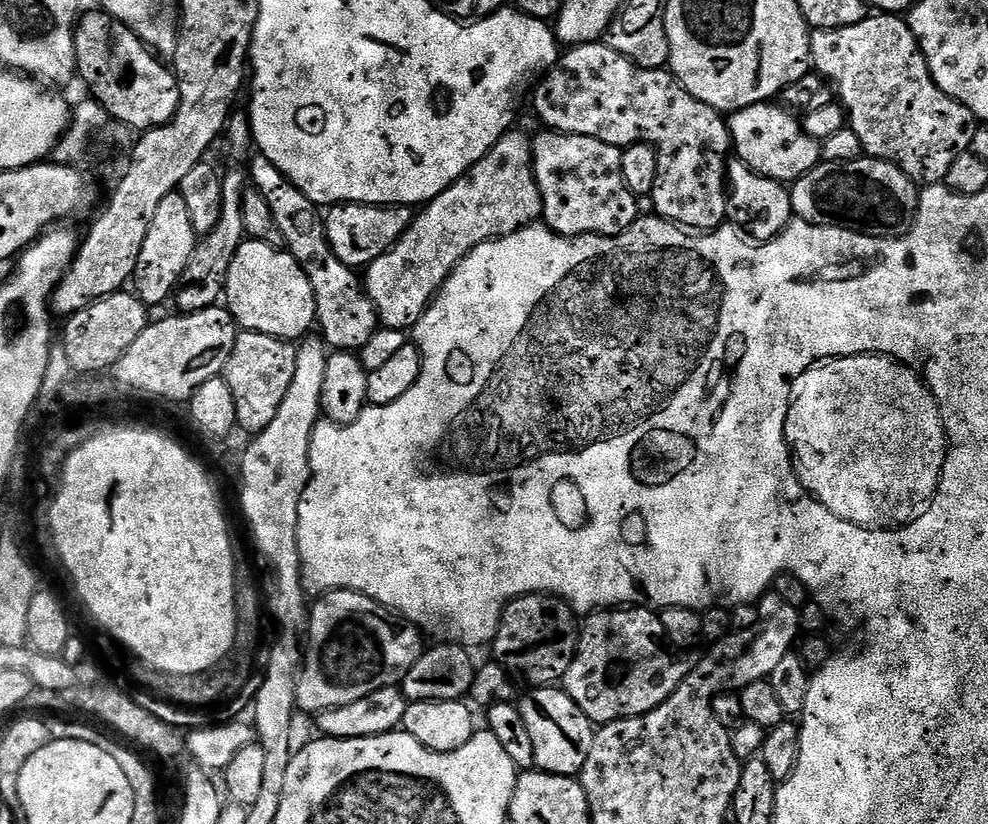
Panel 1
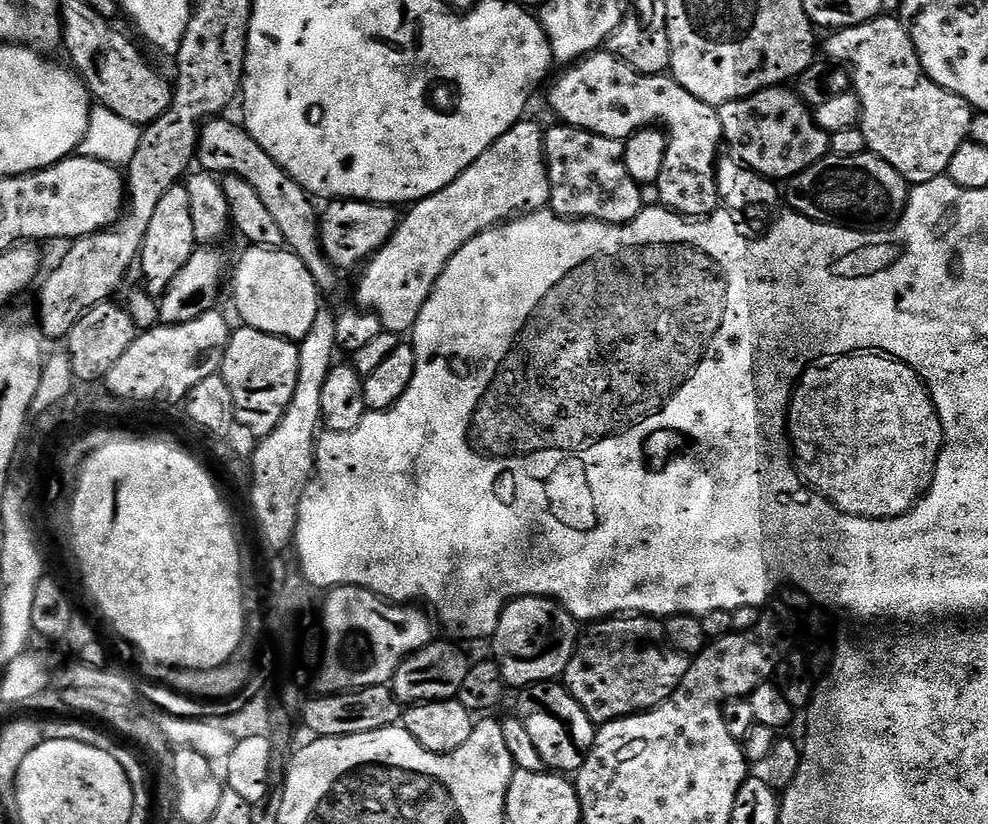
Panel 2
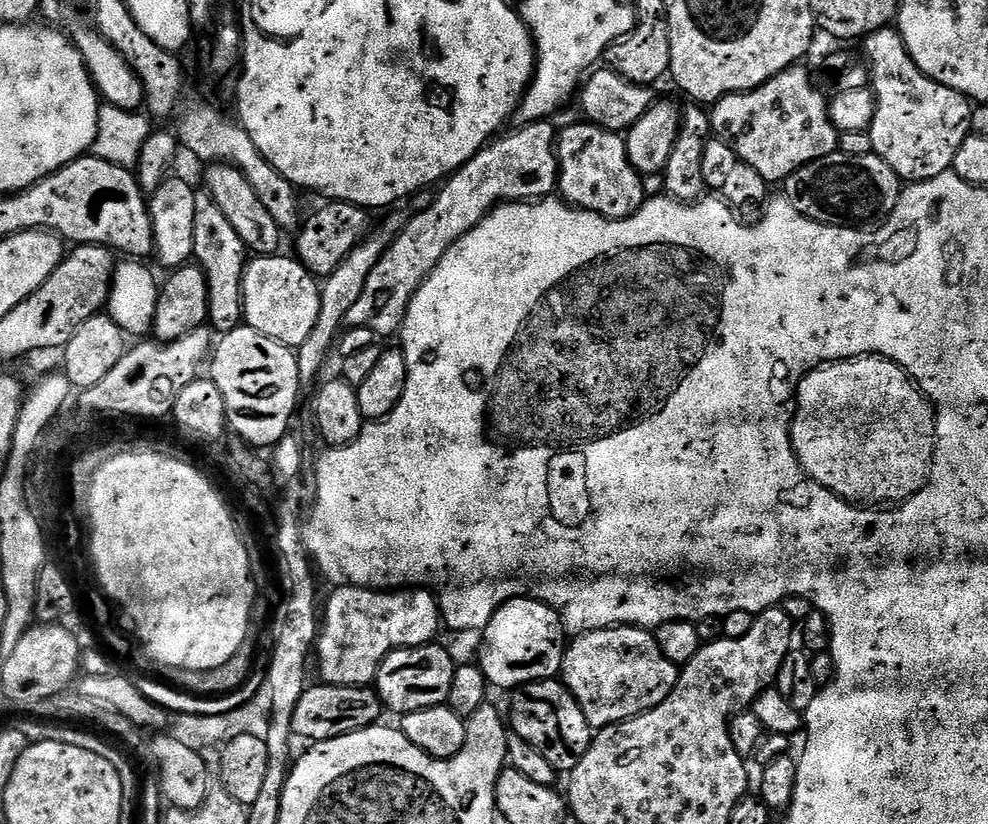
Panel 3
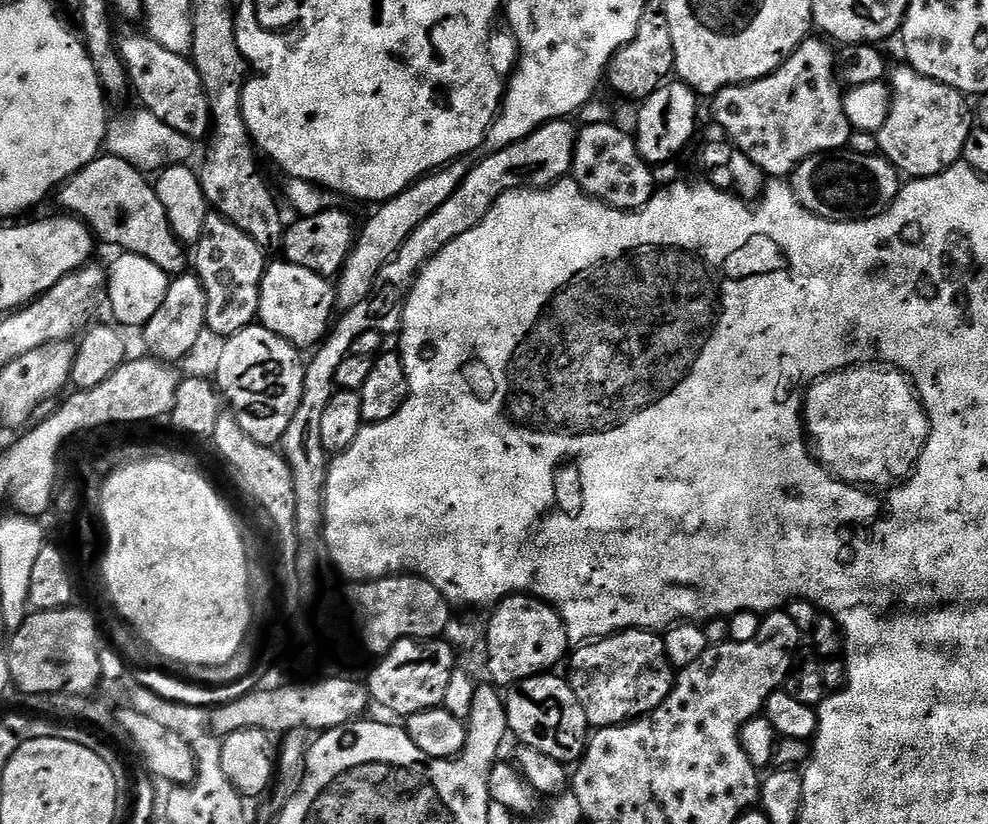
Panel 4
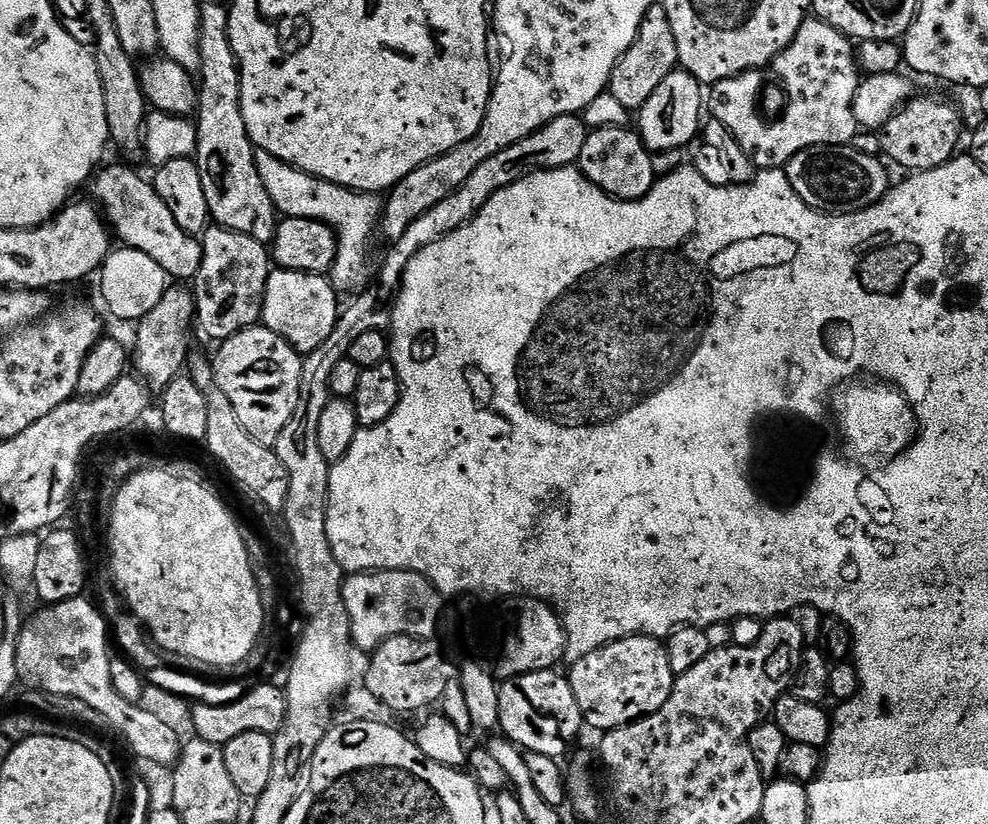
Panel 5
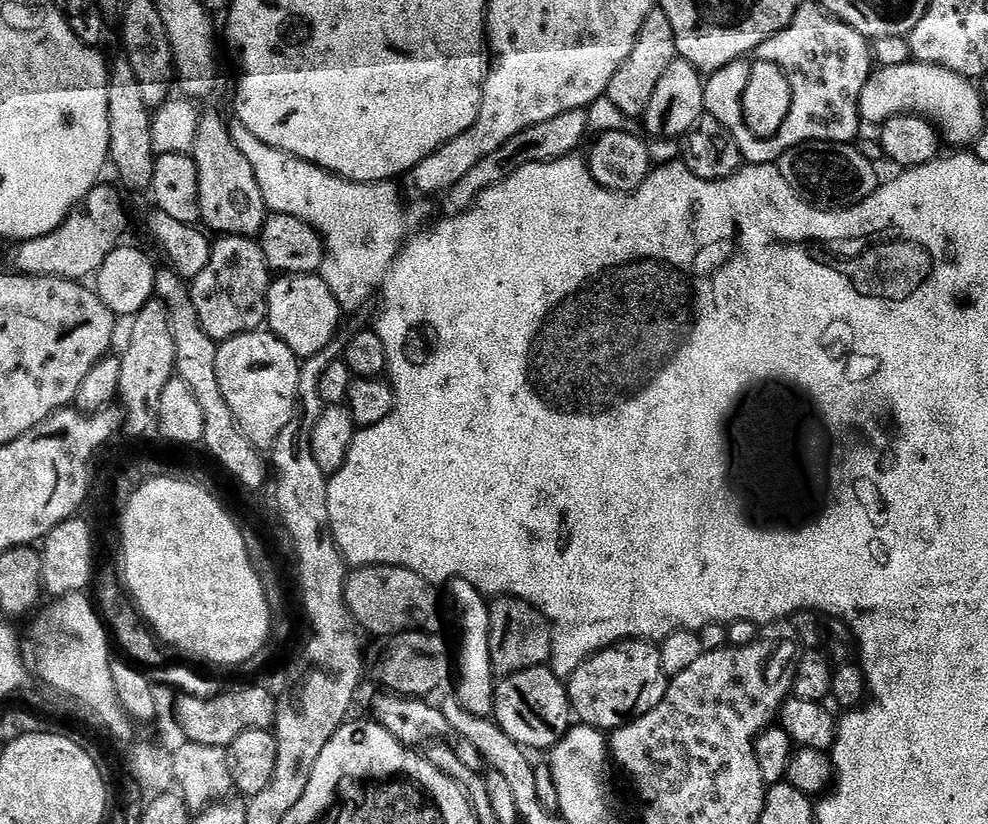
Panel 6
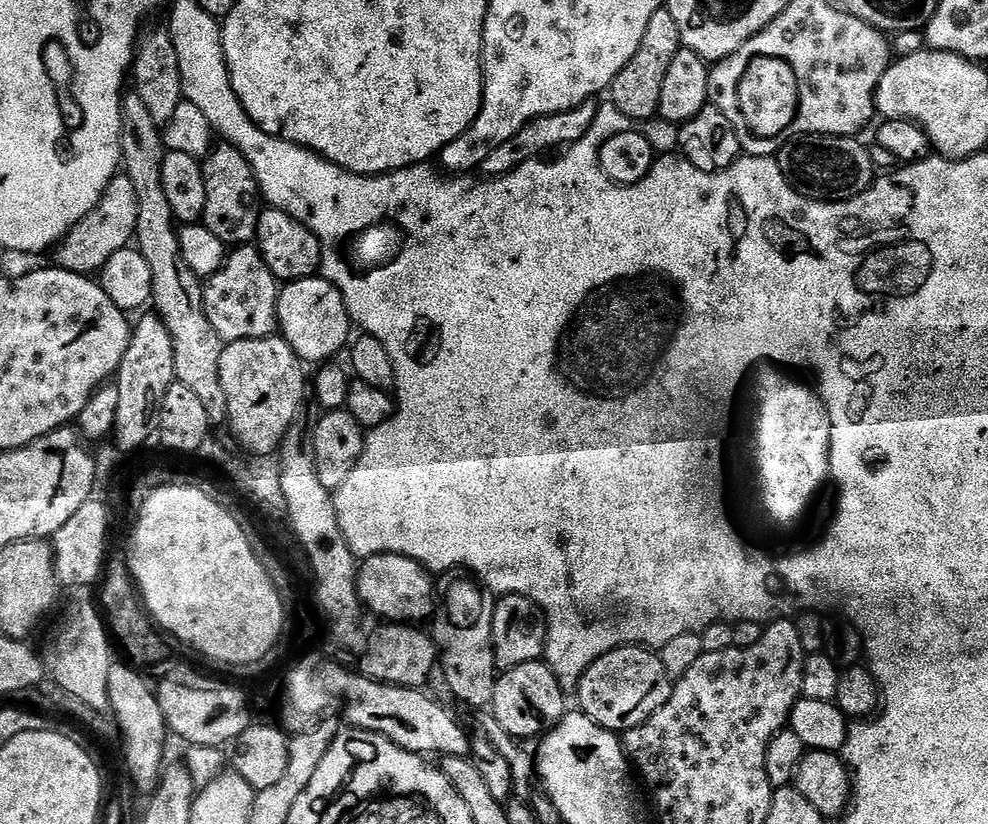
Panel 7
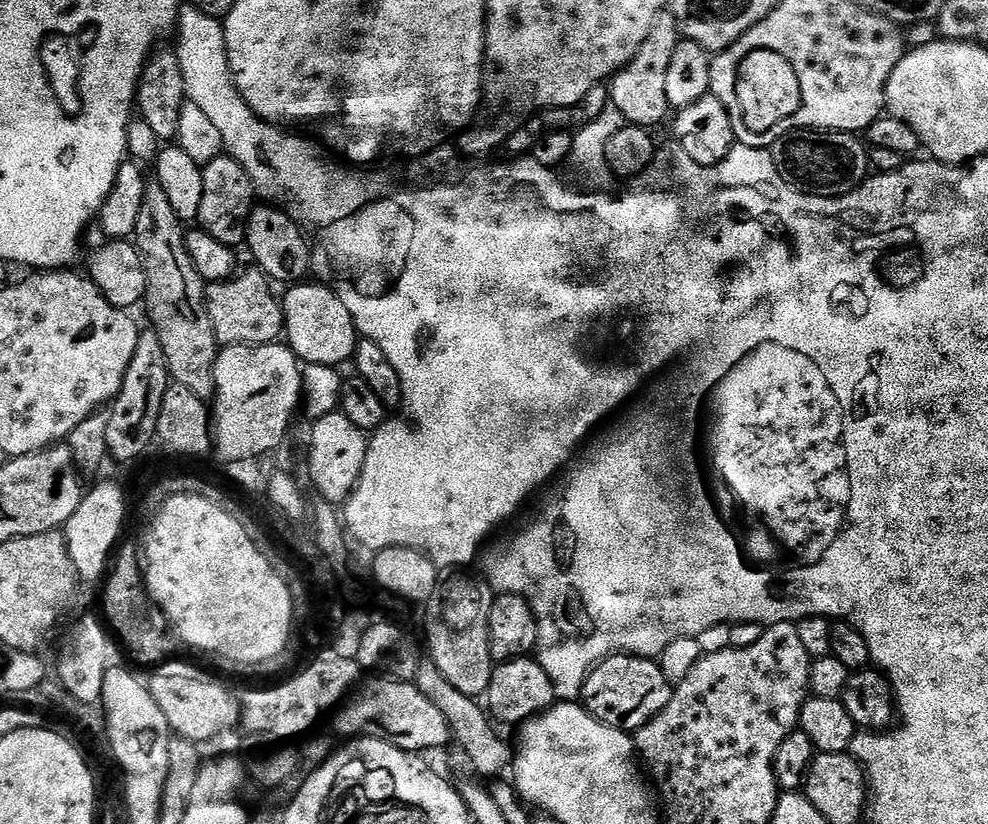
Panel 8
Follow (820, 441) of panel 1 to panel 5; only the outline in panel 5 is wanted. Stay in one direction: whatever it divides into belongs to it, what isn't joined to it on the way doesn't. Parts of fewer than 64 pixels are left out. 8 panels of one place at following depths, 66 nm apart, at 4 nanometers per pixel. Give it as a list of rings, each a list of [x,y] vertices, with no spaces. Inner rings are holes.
[[[855,382],[845,383],[838,394],[832,396],[830,408],[834,413],[834,420],[836,416],[837,422],[840,423],[841,434],[848,439],[848,448],[853,452],[853,457],[903,456],[916,438],[918,429],[912,407],[908,404],[904,393],[887,382],[876,382],[866,392]]]

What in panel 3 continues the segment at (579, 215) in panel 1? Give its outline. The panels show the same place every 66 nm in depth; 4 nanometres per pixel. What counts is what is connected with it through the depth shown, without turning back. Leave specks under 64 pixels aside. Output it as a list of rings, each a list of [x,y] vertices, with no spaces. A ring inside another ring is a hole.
[[[579,122],[560,128],[556,159],[560,162],[558,192],[569,205],[584,208],[611,220],[624,220],[644,205],[645,177],[628,157],[628,141],[619,131],[611,132],[596,124]]]

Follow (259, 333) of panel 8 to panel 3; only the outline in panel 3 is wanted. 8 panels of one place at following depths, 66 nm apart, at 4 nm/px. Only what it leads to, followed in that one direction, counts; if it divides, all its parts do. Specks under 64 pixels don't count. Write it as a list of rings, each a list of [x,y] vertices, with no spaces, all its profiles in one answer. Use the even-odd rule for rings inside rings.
[[[207,190],[197,191],[194,202],[194,250],[195,263],[206,274],[208,287],[208,319],[217,333],[223,334],[241,327],[244,318],[244,271],[248,268],[248,247],[238,238],[234,226],[222,214],[218,202]]]

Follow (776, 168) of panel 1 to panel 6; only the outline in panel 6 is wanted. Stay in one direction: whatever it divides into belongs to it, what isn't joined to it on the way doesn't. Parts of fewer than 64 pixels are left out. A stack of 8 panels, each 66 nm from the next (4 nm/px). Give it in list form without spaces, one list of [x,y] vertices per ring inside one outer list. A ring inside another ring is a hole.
[[[804,2],[787,26],[756,48],[750,58],[735,60],[705,79],[704,110],[707,115],[718,118],[718,122],[722,122],[722,126],[734,134],[740,155],[749,165],[776,164],[786,150],[799,144],[809,144],[815,140],[835,144],[853,143],[861,135],[860,99],[873,71],[874,48],[868,37],[858,34],[858,30],[846,26],[846,22],[837,20],[835,16],[829,16],[819,3]],[[763,80],[768,84],[775,80],[780,83],[780,101],[777,104],[771,104],[770,93],[755,88],[755,84]]]

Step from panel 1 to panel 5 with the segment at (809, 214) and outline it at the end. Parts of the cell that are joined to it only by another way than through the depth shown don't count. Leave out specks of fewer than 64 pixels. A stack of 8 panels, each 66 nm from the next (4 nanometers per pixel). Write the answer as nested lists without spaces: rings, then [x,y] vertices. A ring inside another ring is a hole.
[[[826,144],[822,148],[807,148],[794,154],[794,158],[790,158],[790,162],[786,166],[786,171],[790,186],[794,186],[798,198],[802,198],[802,202],[806,202],[806,206],[819,212],[845,216],[851,212],[861,212],[874,206],[887,194],[890,181],[888,181],[887,170],[879,164],[880,162],[877,157],[862,154],[857,148],[851,146]]]

